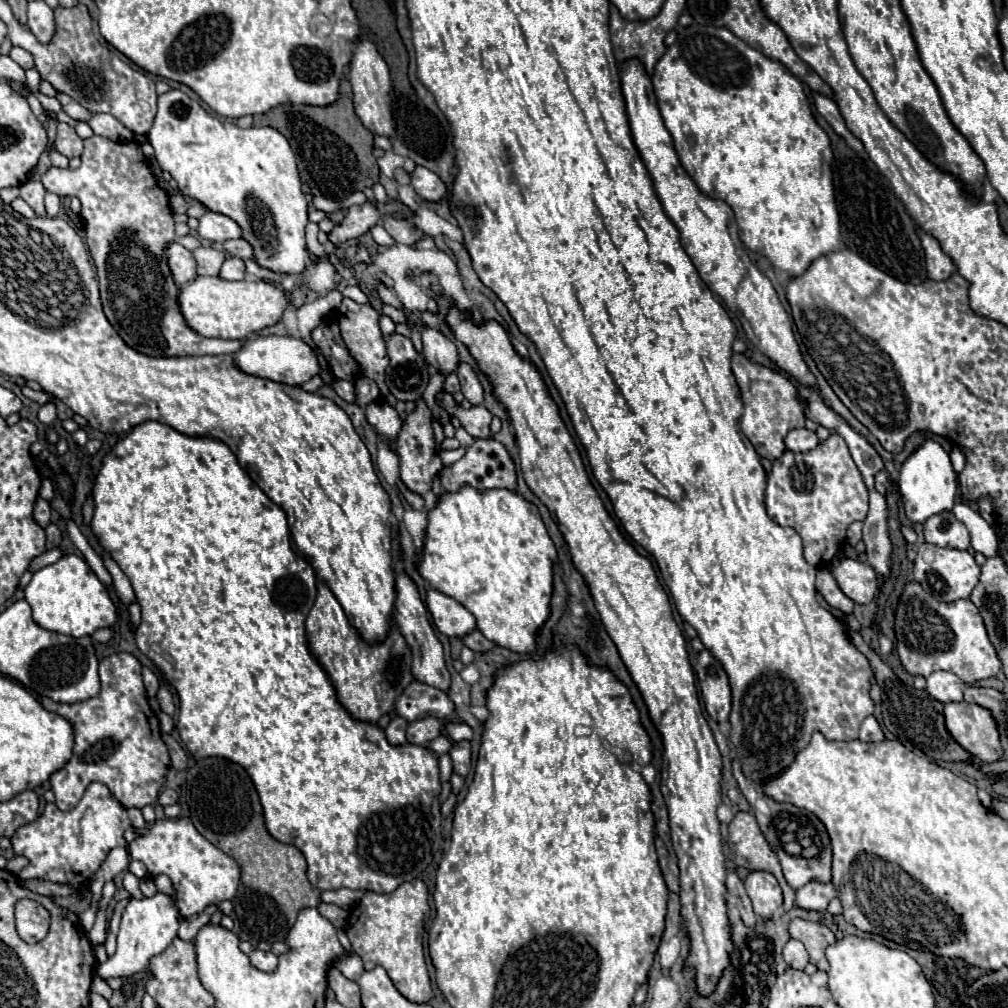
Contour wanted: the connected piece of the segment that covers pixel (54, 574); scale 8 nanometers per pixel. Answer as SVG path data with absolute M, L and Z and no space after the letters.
M64 555L54 565L36 571L24 593L32 607L34 621L48 631L84 637L92 635L96 629L112 627L118 618L106 587L98 581L88 563L78 555Z

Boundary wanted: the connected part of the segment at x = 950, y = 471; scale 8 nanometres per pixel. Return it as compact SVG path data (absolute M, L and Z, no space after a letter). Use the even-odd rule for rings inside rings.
M924 439L922 445L904 461L898 477L900 493L904 499L906 517L912 523L924 523L930 515L952 509L958 493L958 473L950 463L950 455L934 439Z

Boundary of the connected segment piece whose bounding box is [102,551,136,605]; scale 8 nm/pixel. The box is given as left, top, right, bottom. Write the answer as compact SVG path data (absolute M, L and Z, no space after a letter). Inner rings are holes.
M104 551L104 553L102 553L102 559L104 559L104 565L106 565L108 573L112 575L114 589L116 589L116 593L118 593L120 601L122 601L122 603L126 603L126 605L128 605L128 603L132 603L136 597L134 597L134 589L132 589L132 585L130 585L128 577L122 573L122 569L116 565L116 561L108 555L108 551Z

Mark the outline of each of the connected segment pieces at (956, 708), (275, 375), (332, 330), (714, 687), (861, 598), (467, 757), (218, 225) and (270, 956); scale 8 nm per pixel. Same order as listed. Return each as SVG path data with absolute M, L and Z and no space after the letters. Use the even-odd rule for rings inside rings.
M946 703L944 721L954 741L974 759L992 763L1004 755L1000 731L992 713L976 703Z
M268 335L268 337L254 337L254 339L246 339L242 349L234 355L236 365L248 373L248 375L256 375L256 377L264 377L276 383L286 383L286 385L302 385L306 381L310 381L314 375L320 375L322 367L318 363L318 351L316 347L310 347L308 343L304 343L298 337L278 337L278 335Z
M322 323L312 331L312 341L314 345L322 351L322 355L326 357L332 373L336 379L346 379L346 381L356 381L360 377L358 371L358 363L350 357L338 323Z
M702 649L698 653L694 671L700 683L700 691L708 715L718 723L728 721L732 709L732 691L730 691L728 675L720 665L720 661L708 649Z
M844 559L836 569L832 569L832 575L842 593L860 605L870 603L880 589L874 569L856 559Z
M458 741L450 749L450 757L454 761L454 773L460 773L462 777L468 775L470 763L472 763L472 747L470 741Z
M208 211L204 217L200 217L198 235L202 239L208 239L208 241L224 243L228 239L240 239L242 237L242 229L240 229L240 225L234 219L222 215L222 213Z
M252 951L250 955L250 961L252 961L252 965L256 967L256 969L260 969L260 971L266 971L266 973L272 973L272 971L276 971L276 967L278 967L278 957L274 955L274 953L268 953L268 951Z

